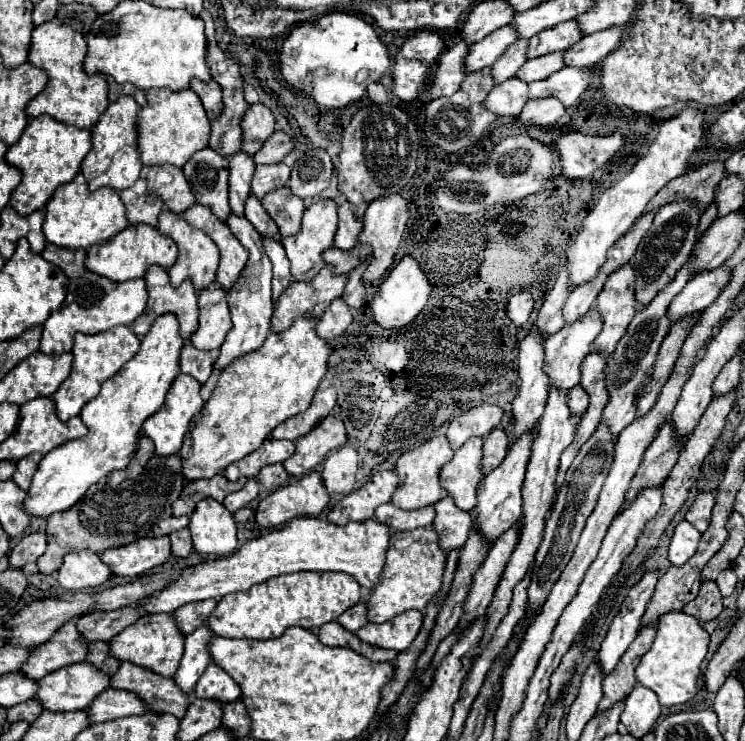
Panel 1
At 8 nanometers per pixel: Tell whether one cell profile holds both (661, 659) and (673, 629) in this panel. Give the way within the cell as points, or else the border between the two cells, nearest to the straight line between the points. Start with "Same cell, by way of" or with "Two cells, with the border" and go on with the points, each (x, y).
Same cell, by way of (674, 645)

